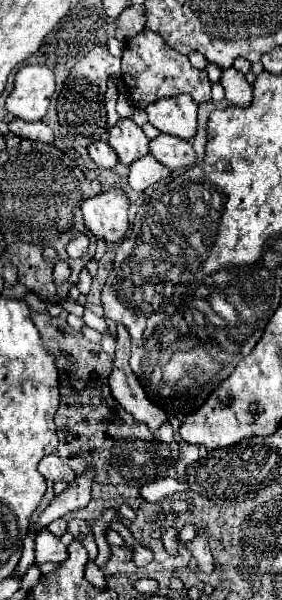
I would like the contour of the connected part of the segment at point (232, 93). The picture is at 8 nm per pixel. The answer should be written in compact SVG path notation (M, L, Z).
M228 67L228 69L222 71L220 85L222 85L224 91L226 91L228 103L238 105L238 107L250 105L250 101L252 101L252 87L248 85L244 73L236 71L234 67Z

